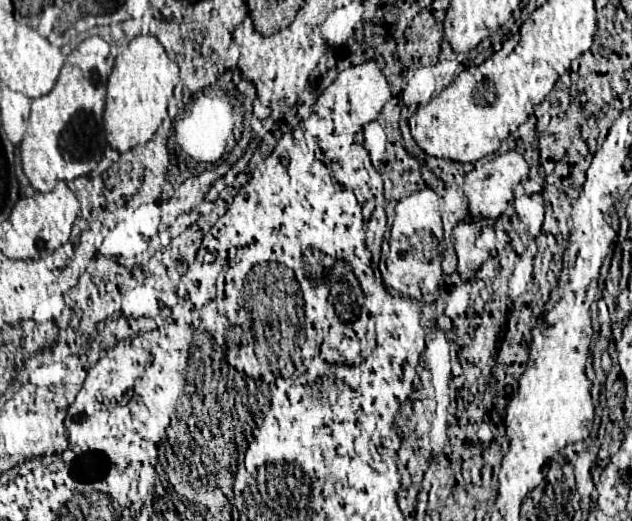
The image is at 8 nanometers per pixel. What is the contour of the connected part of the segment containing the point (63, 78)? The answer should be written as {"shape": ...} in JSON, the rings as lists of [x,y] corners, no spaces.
{"shape":[[[87,37],[67,55],[55,87],[47,95],[33,99],[27,133],[19,149],[21,149],[24,174],[35,192],[47,193],[47,191],[53,191],[57,181],[73,181],[81,175],[89,175],[101,161],[107,147],[105,129],[103,129],[105,87],[107,87],[107,77],[113,69],[113,61],[115,57],[111,55],[109,45],[101,37]]]}

